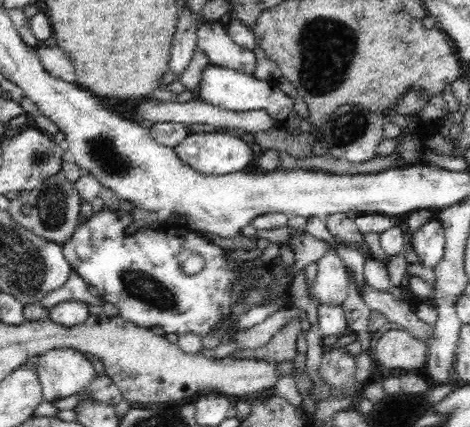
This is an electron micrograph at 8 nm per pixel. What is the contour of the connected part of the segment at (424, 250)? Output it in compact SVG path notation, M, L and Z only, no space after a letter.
M433 219L410 236L413 248L424 267L435 270L444 259L446 240L442 223Z

